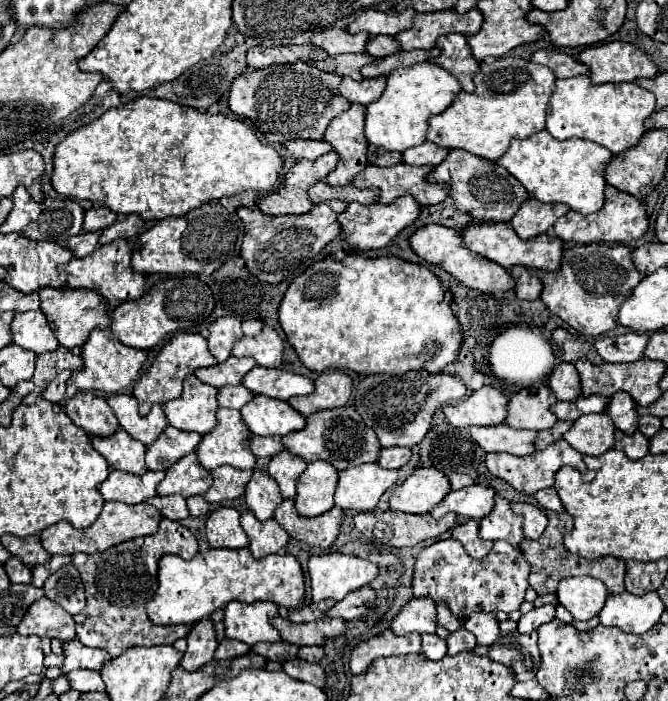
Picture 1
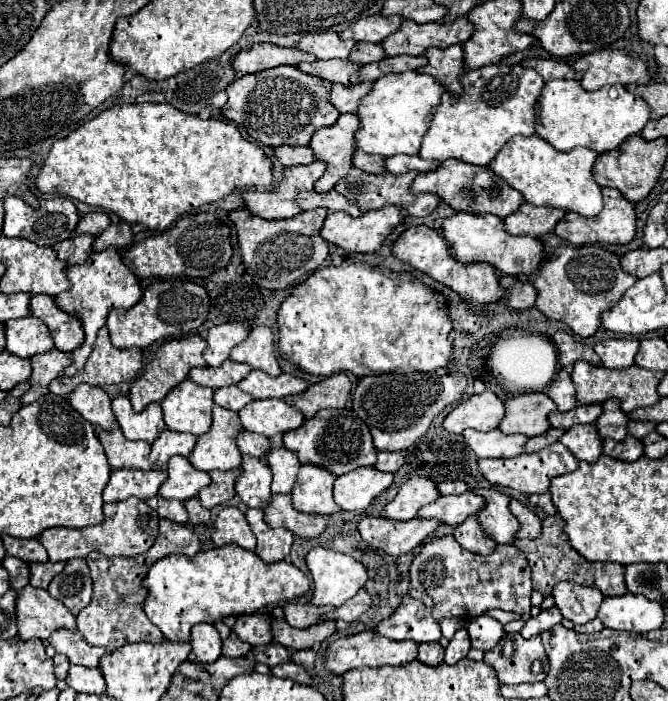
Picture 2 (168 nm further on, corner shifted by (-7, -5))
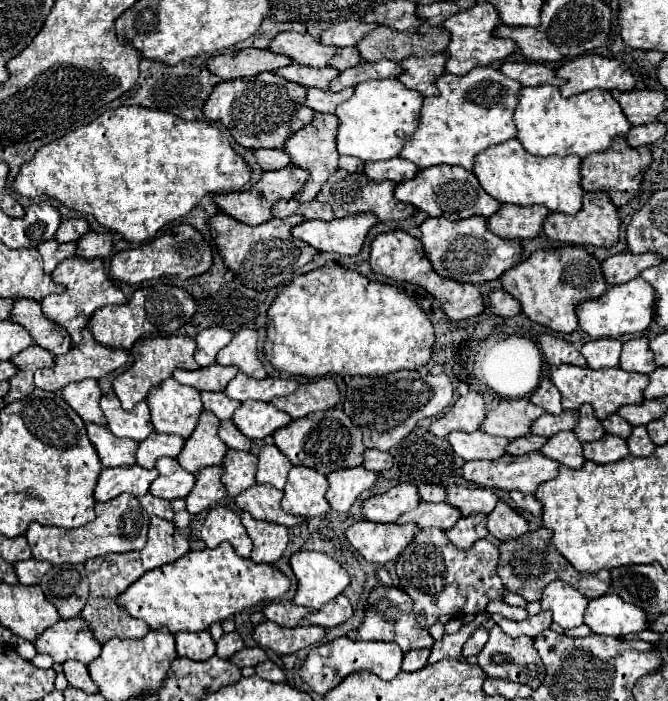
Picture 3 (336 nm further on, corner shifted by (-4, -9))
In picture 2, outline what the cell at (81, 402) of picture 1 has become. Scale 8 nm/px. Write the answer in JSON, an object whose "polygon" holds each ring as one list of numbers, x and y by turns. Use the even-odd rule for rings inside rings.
{"polygon":[[77,386,75,392,69,394,69,404,93,426,103,430,111,430,115,426,115,414,111,410,109,396,97,386]]}

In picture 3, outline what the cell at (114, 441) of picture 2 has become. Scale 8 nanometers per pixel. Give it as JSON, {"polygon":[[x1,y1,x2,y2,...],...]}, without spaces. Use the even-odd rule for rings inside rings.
{"polygon":[[86,424,86,430,104,468,136,464,136,450,138,450,136,440,116,438,114,434,110,434,108,428,98,424]]}

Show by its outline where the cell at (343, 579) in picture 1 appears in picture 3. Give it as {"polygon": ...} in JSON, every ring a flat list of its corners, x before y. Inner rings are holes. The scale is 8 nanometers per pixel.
{"polygon":[[300,550,290,556,290,568,298,580,292,604,320,610,324,602,342,594,350,584,348,572,330,556,320,552]]}

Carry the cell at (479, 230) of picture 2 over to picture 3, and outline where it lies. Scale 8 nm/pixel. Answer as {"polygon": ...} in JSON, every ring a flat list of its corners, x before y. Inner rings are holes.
{"polygon":[[472,216,466,220,450,222,446,218,428,218,420,224,422,254,430,260,432,268,442,276,456,282,488,282,500,278,508,268,520,262,522,246,518,240,506,240,492,234,486,226,486,218]]}

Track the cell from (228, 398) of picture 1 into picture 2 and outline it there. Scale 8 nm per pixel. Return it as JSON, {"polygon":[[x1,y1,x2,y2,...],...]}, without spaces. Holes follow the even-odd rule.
{"polygon":[[227,386,227,388,219,388,215,390,215,396,213,396,215,404,227,408,227,410,233,410,233,412,239,412,243,406,247,406,253,398,249,394,245,394,243,390,239,390,237,386]]}

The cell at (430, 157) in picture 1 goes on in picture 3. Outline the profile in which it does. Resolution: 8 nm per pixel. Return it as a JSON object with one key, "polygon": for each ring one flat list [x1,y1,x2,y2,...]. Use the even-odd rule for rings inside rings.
{"polygon":[[392,158,392,160,384,160,384,162,364,162,364,174,372,182,380,182,380,180,404,182,404,180,414,178,416,172,418,172,418,168,412,166,412,162,408,162,404,158]]}

